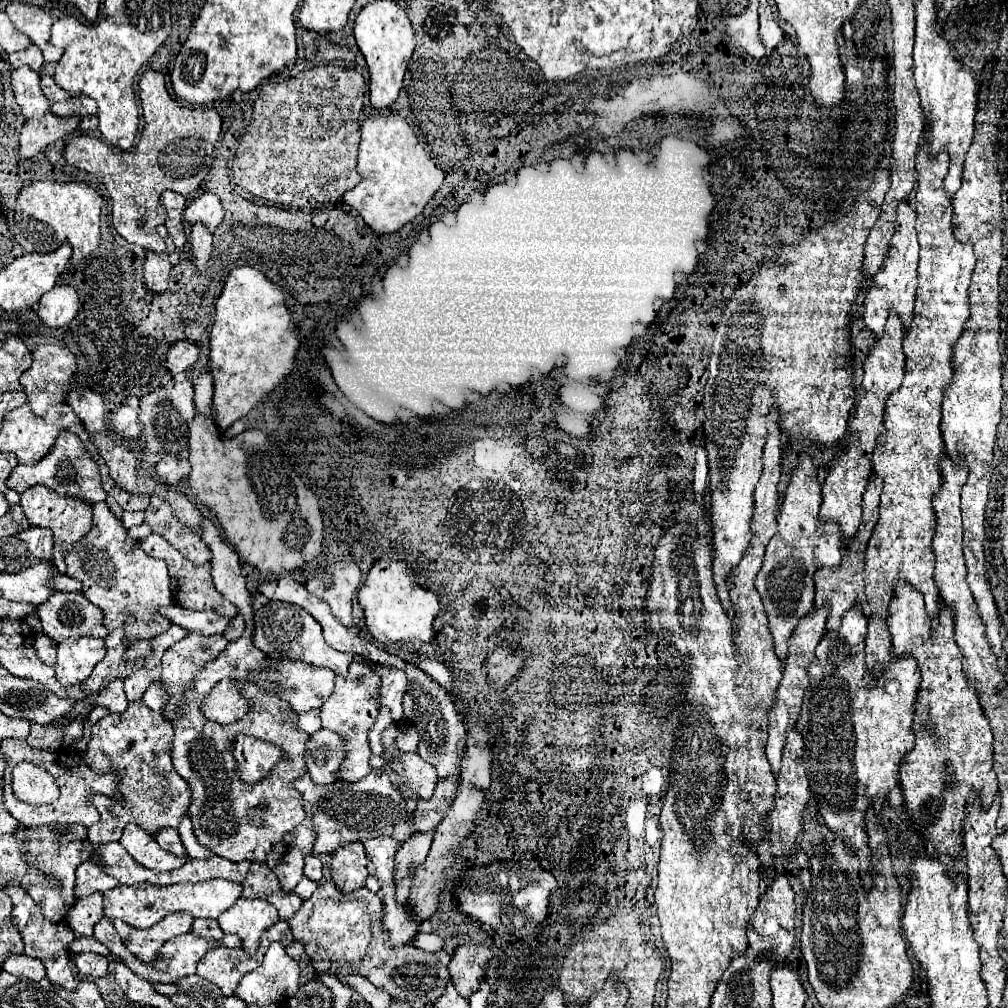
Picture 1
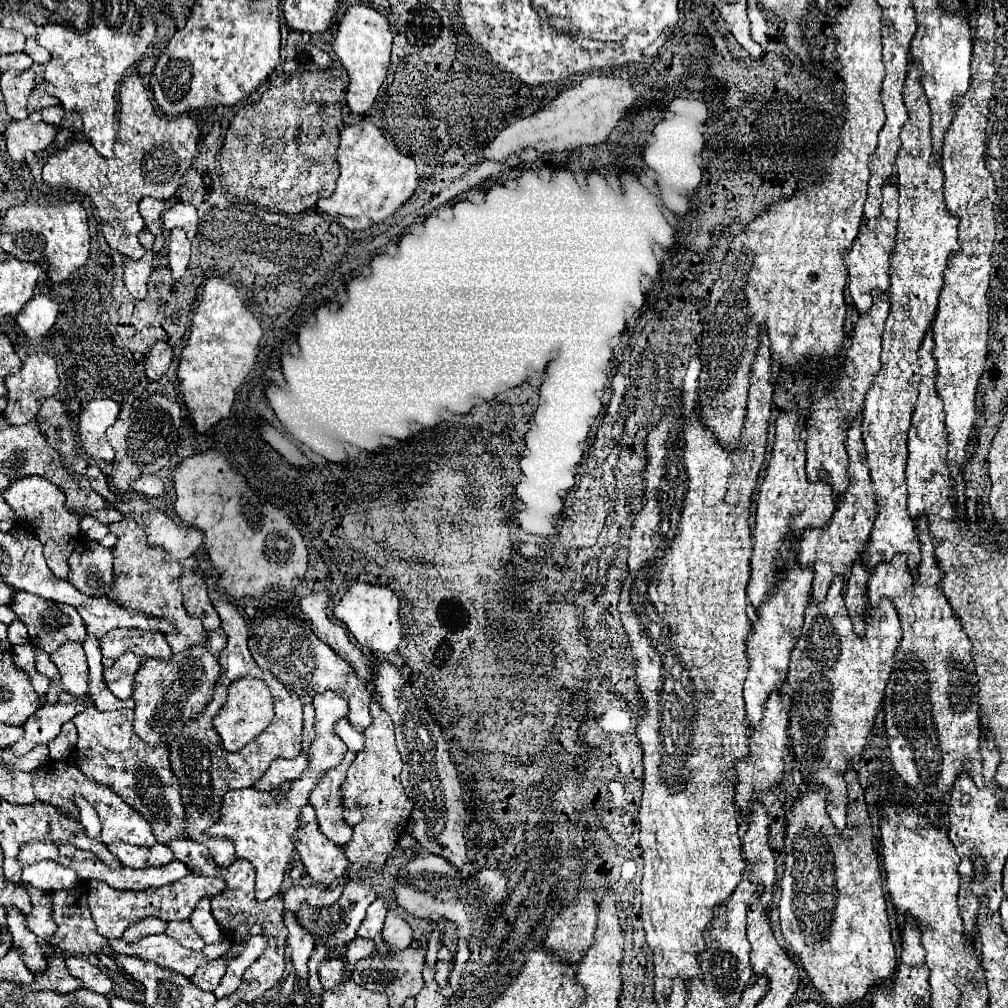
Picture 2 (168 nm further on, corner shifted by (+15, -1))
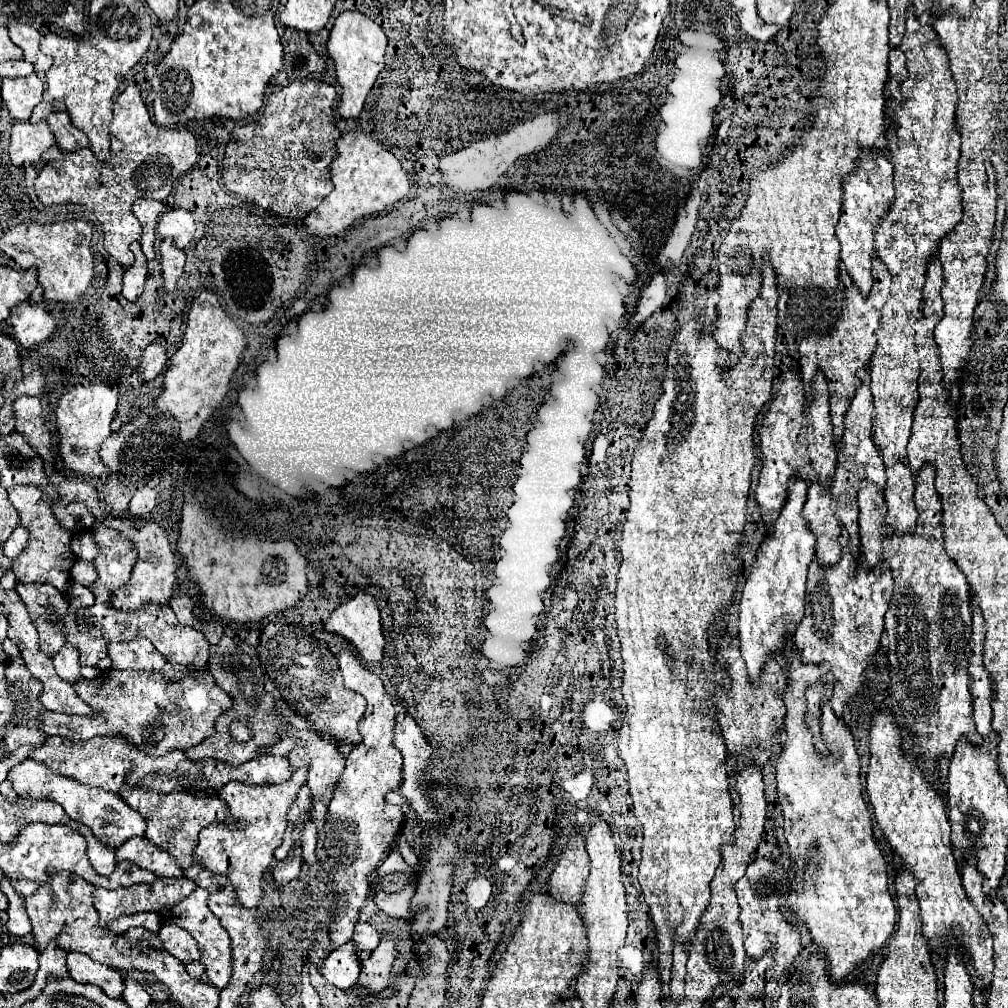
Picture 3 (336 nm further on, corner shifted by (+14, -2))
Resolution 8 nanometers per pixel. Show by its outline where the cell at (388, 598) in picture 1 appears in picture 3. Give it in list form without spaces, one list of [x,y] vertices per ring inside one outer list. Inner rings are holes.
[[[356,594],[338,606],[342,636],[350,642],[364,660],[380,662],[386,646],[382,638],[382,616],[370,594]]]

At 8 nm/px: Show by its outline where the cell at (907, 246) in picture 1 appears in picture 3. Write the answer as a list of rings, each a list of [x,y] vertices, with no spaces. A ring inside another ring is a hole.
[[[864,148],[858,154],[856,168],[850,176],[844,176],[842,182],[842,216],[836,224],[836,236],[842,244],[840,258],[848,268],[850,278],[860,288],[862,294],[868,294],[874,280],[870,274],[874,252],[874,228],[878,226],[878,220],[888,212],[890,204],[894,202],[894,186],[892,186],[892,164],[888,158],[884,158],[884,150],[878,148]]]

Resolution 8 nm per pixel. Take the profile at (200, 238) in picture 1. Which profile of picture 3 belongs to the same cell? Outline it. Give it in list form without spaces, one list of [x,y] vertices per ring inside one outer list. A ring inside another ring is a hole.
[[[166,238],[160,246],[160,266],[162,266],[162,276],[164,276],[164,288],[168,292],[176,288],[176,280],[182,274],[184,260],[186,260],[184,252],[172,244],[172,238]]]

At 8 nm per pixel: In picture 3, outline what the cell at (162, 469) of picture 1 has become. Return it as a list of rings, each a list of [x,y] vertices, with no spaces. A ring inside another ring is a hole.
[[[148,486],[140,488],[130,500],[130,514],[134,518],[146,518],[150,510],[156,506],[156,492]]]

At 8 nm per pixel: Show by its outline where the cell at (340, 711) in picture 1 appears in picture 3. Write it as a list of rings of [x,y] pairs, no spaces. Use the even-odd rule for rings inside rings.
[[[300,768],[292,774],[290,780],[270,786],[246,786],[242,782],[228,782],[218,796],[228,804],[234,818],[246,820],[250,826],[246,830],[228,830],[222,824],[212,824],[200,832],[200,842],[194,850],[194,858],[200,866],[212,874],[226,876],[236,890],[236,898],[242,906],[254,908],[262,898],[262,878],[274,860],[274,850],[280,846],[284,830],[288,826],[286,814],[292,806],[296,792],[306,782],[306,768]]]

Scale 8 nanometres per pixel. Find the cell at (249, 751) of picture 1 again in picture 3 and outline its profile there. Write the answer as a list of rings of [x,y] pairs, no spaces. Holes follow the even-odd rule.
[[[234,722],[232,728],[230,728],[230,732],[232,732],[234,740],[238,740],[238,742],[250,740],[250,730],[246,728],[246,722]]]

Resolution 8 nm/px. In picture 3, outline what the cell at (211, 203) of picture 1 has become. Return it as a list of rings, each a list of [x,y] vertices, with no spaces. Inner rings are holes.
[[[168,210],[158,220],[158,236],[172,238],[174,246],[184,250],[184,246],[192,240],[194,234],[194,218],[188,210]]]

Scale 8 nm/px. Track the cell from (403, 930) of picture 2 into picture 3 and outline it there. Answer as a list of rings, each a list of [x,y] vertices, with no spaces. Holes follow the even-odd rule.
[[[384,936],[378,948],[366,960],[362,960],[360,974],[366,974],[366,976],[360,976],[358,988],[364,986],[368,992],[374,992],[374,994],[384,990],[390,982],[390,970],[392,970],[394,956],[396,956],[396,938]]]

